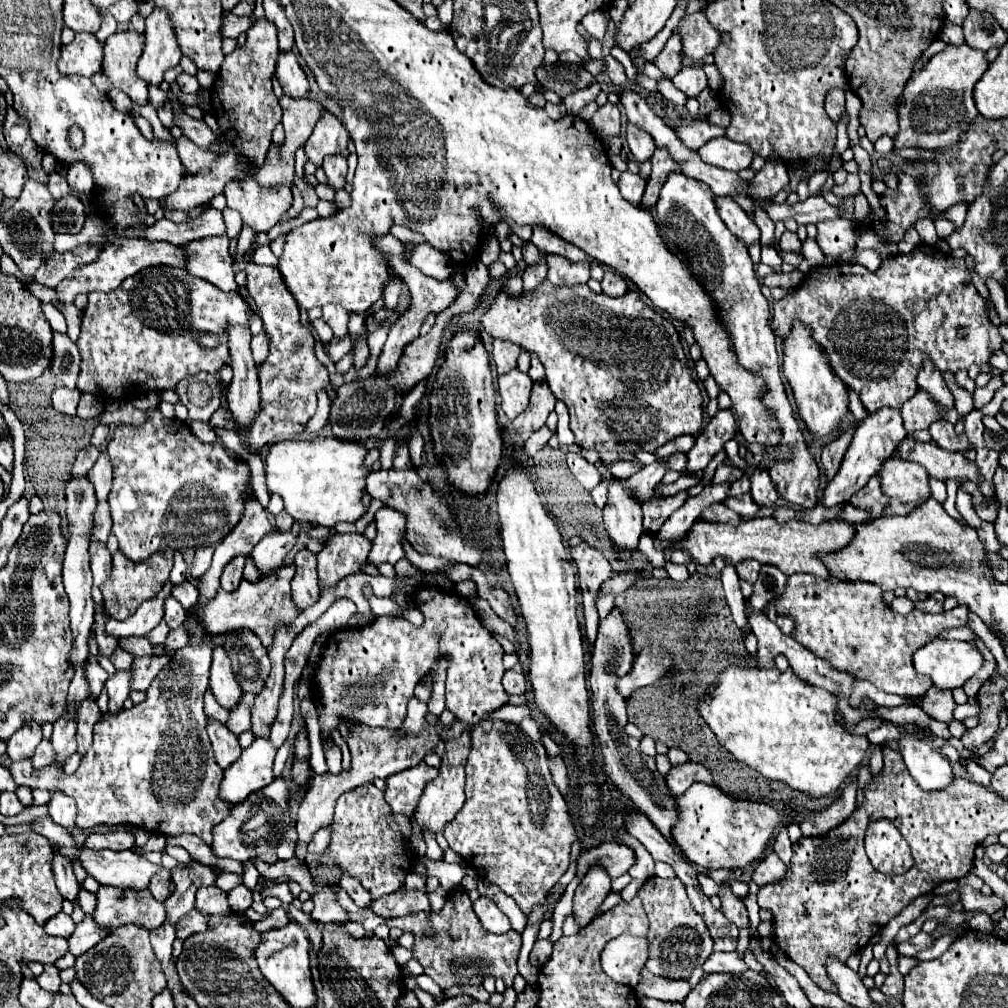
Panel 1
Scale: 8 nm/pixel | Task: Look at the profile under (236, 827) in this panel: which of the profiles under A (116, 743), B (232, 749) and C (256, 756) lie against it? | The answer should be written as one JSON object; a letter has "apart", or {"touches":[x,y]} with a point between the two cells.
{"A":{"touches":[217,824]},"B":"apart","C":{"touches":[253,792]}}

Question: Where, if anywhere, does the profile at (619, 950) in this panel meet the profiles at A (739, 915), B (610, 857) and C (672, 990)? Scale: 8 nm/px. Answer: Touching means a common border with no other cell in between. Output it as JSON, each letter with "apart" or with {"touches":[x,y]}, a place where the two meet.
{"A":"apart","B":"apart","C":{"touches":[639,976]}}

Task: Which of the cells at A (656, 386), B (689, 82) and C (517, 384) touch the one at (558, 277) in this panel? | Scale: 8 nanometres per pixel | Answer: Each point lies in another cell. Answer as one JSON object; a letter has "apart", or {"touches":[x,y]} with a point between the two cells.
{"A":{"touches":[564,285]},"B":"apart","C":"apart"}

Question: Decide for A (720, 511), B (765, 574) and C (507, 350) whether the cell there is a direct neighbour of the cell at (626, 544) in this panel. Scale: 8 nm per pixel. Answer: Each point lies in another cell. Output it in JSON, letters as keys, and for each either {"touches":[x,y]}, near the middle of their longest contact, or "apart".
{"A":"apart","B":"apart","C":"apart"}

